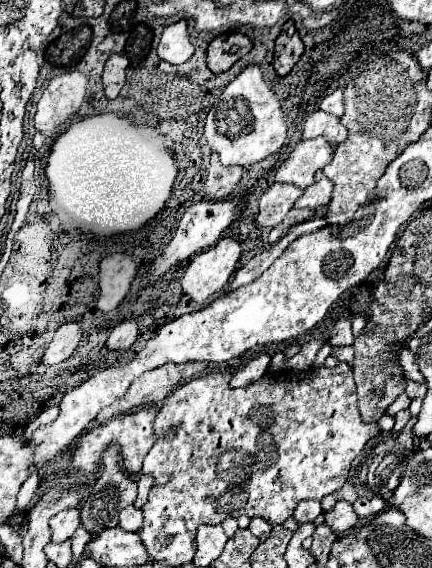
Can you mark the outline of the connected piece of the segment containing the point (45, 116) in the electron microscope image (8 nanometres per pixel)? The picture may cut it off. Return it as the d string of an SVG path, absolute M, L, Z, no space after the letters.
M73 70L55 76L39 98L35 112L35 130L47 138L59 124L67 122L83 104L87 76Z

